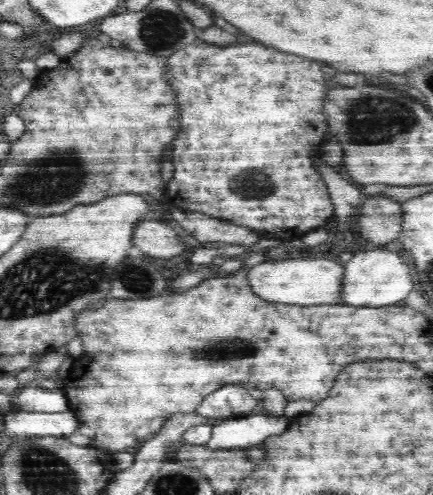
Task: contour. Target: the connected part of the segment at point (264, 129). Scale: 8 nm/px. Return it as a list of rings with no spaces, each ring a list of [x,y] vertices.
[[[197,40],[197,42],[193,42],[191,46],[187,46],[185,50],[177,50],[175,54],[171,54],[169,58],[167,58],[167,62],[165,64],[169,64],[169,72],[171,72],[171,82],[173,82],[173,88],[177,90],[177,98],[179,98],[179,104],[181,104],[181,132],[177,134],[177,138],[175,138],[175,142],[173,142],[173,164],[175,164],[175,176],[171,178],[171,182],[167,184],[167,196],[173,200],[173,207],[179,210],[185,210],[186,213],[199,213],[203,214],[206,217],[212,217],[223,220],[231,220],[233,224],[237,224],[237,226],[245,226],[248,228],[253,228],[253,230],[257,230],[257,232],[261,232],[261,236],[265,236],[266,238],[274,238],[282,241],[295,240],[296,238],[301,238],[303,235],[307,234],[309,230],[313,229],[322,229],[327,224],[335,218],[335,205],[333,205],[333,201],[329,199],[328,187],[325,182],[323,182],[323,178],[321,178],[321,174],[319,174],[319,170],[315,168],[315,158],[319,156],[319,150],[321,150],[321,144],[323,144],[323,140],[325,140],[325,136],[327,136],[327,132],[329,130],[325,130],[325,122],[321,122],[321,114],[317,114],[317,106],[321,106],[321,90],[325,90],[325,76],[323,76],[323,72],[321,72],[321,62],[317,62],[317,60],[305,60],[305,58],[299,58],[299,56],[293,56],[293,54],[285,54],[285,52],[279,52],[279,50],[275,50],[275,48],[267,48],[267,46],[263,46],[263,44],[231,44],[231,46],[213,46],[213,44],[207,44],[207,42],[201,42],[201,40]]]

